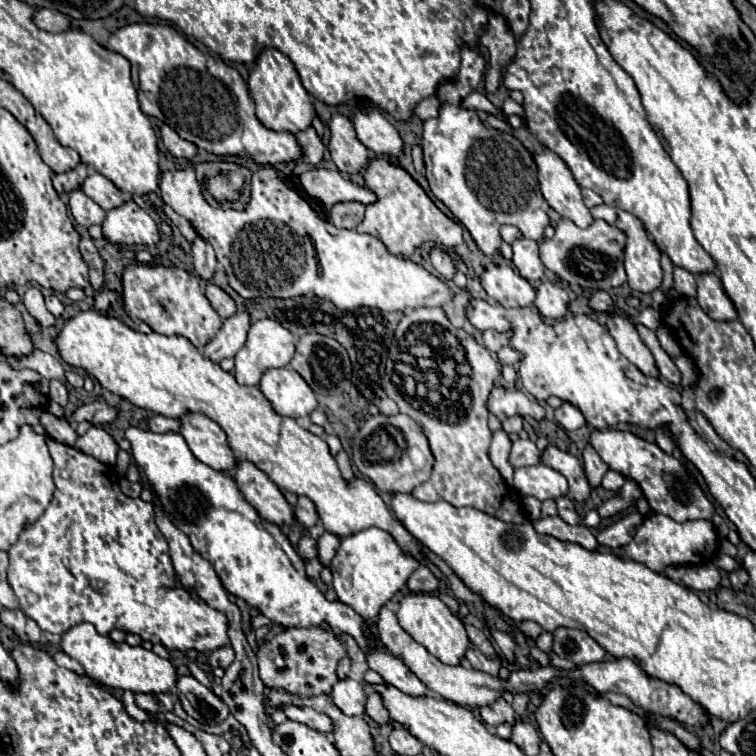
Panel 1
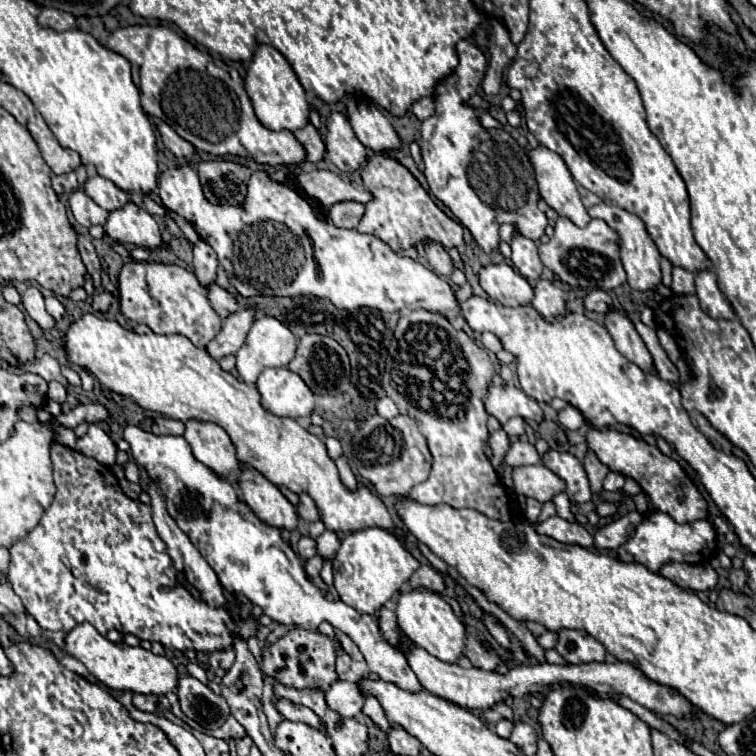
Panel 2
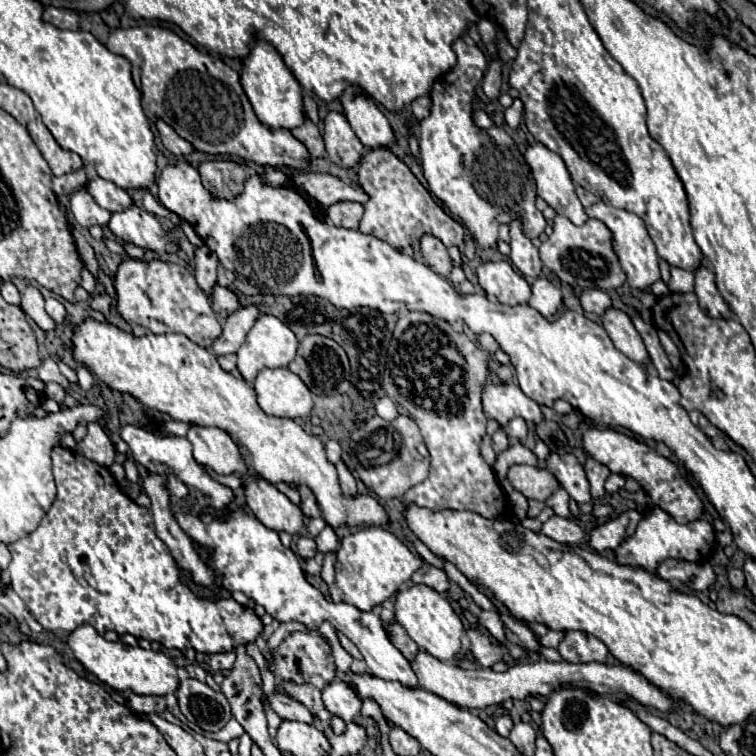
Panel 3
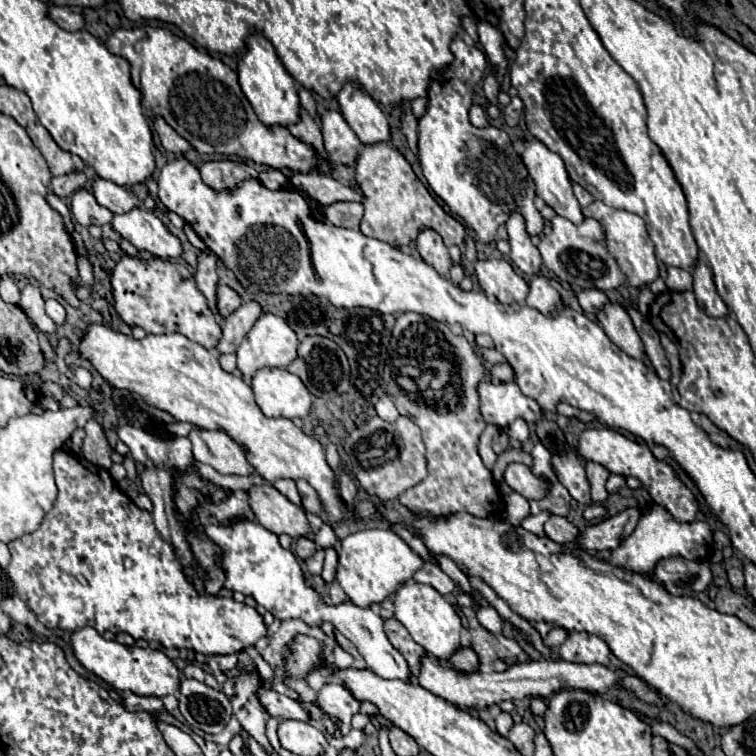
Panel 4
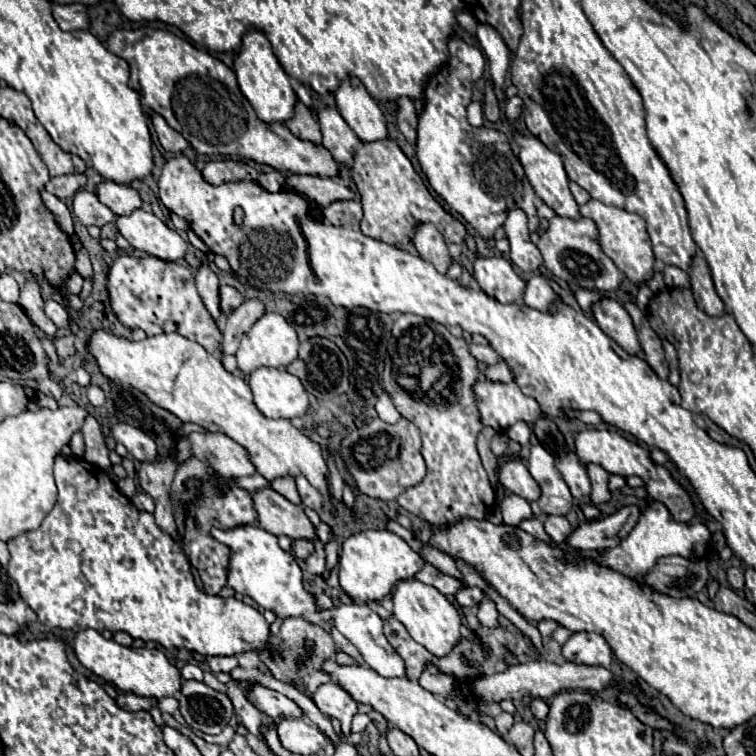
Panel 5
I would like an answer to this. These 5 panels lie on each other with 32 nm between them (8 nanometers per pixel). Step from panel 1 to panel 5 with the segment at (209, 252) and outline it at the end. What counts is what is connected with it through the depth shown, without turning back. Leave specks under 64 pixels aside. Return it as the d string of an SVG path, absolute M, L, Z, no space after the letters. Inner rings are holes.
M208 264L200 266L200 270L196 274L196 286L198 286L198 294L202 296L204 306L208 308L212 318L218 322L222 316L222 312L220 312L220 286L218 286L218 276L214 274L214 270Z

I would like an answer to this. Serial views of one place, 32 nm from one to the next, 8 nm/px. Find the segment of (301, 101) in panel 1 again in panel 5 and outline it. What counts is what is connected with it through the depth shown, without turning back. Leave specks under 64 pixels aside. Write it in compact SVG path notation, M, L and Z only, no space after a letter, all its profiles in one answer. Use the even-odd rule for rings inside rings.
M252 30L242 36L242 46L234 56L234 72L236 72L242 94L250 100L250 104L254 106L254 110L262 122L268 122L268 124L286 122L294 114L296 94L290 86L286 72L282 70L280 62L274 56L268 38L262 32Z

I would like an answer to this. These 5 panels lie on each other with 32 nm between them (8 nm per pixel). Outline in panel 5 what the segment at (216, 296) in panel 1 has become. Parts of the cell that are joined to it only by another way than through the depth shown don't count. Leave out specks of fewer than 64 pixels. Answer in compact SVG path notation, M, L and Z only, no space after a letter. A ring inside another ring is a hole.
M220 286L220 308L222 312L230 314L244 302L244 294L234 286Z

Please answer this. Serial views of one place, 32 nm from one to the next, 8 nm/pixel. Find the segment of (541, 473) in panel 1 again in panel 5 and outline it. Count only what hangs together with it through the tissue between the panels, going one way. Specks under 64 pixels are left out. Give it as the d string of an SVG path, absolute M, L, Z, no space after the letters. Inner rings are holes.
M510 460L510 462L502 464L498 470L498 480L508 492L518 494L528 502L534 502L540 496L540 488L538 488L536 480L530 476L524 462Z

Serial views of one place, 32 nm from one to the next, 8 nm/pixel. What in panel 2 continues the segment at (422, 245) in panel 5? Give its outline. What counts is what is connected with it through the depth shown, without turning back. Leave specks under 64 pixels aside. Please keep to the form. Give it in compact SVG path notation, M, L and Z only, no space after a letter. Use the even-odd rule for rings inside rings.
M426 240L424 242L424 252L426 252L426 260L432 266L432 270L440 276L450 276L452 274L452 260L448 256L448 252L444 250L442 244L436 244L434 240Z

